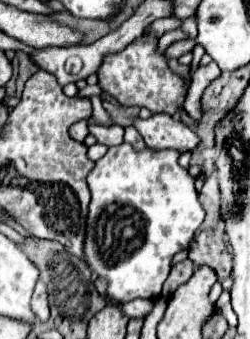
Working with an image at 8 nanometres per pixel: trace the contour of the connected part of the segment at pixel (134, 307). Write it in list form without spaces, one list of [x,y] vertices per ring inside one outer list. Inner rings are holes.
[[[135,299],[122,305],[122,312],[129,318],[144,317],[152,310],[153,302],[151,299]]]

